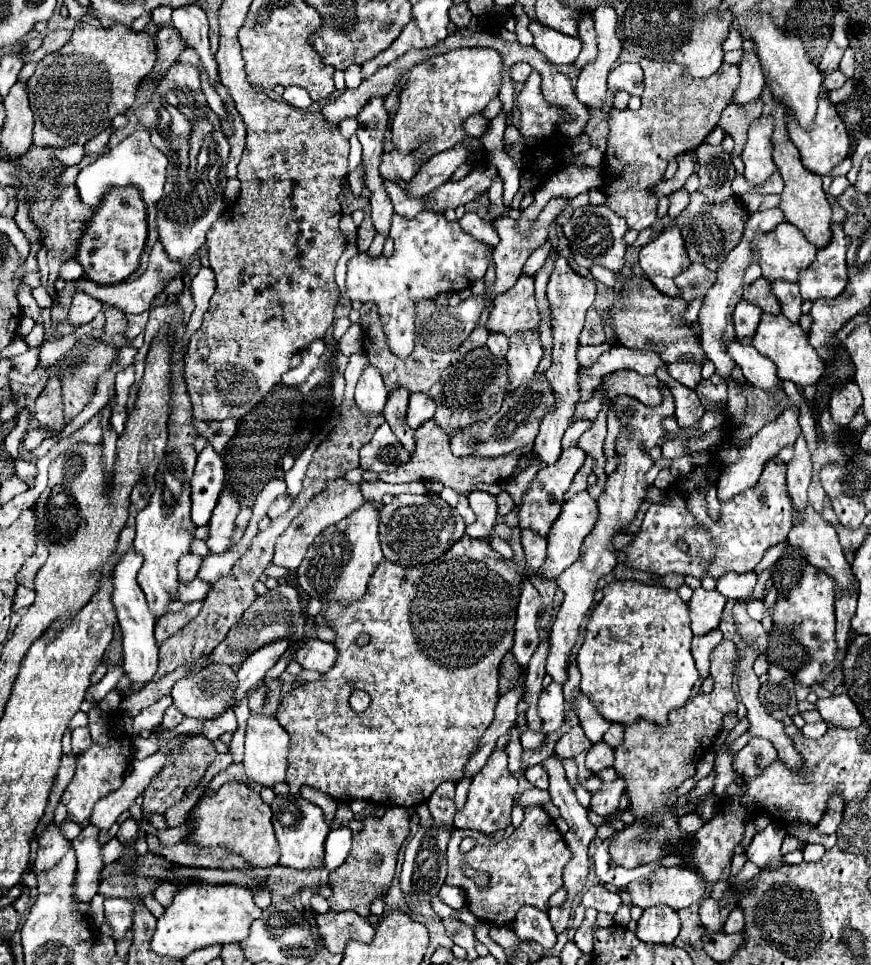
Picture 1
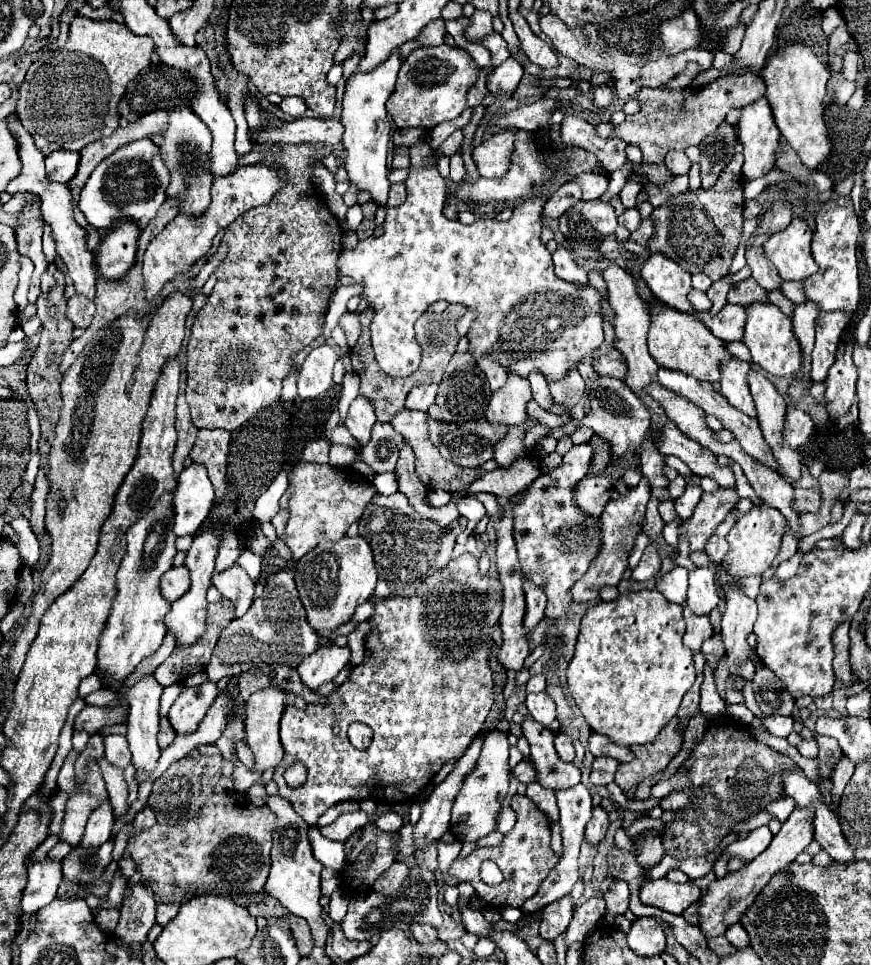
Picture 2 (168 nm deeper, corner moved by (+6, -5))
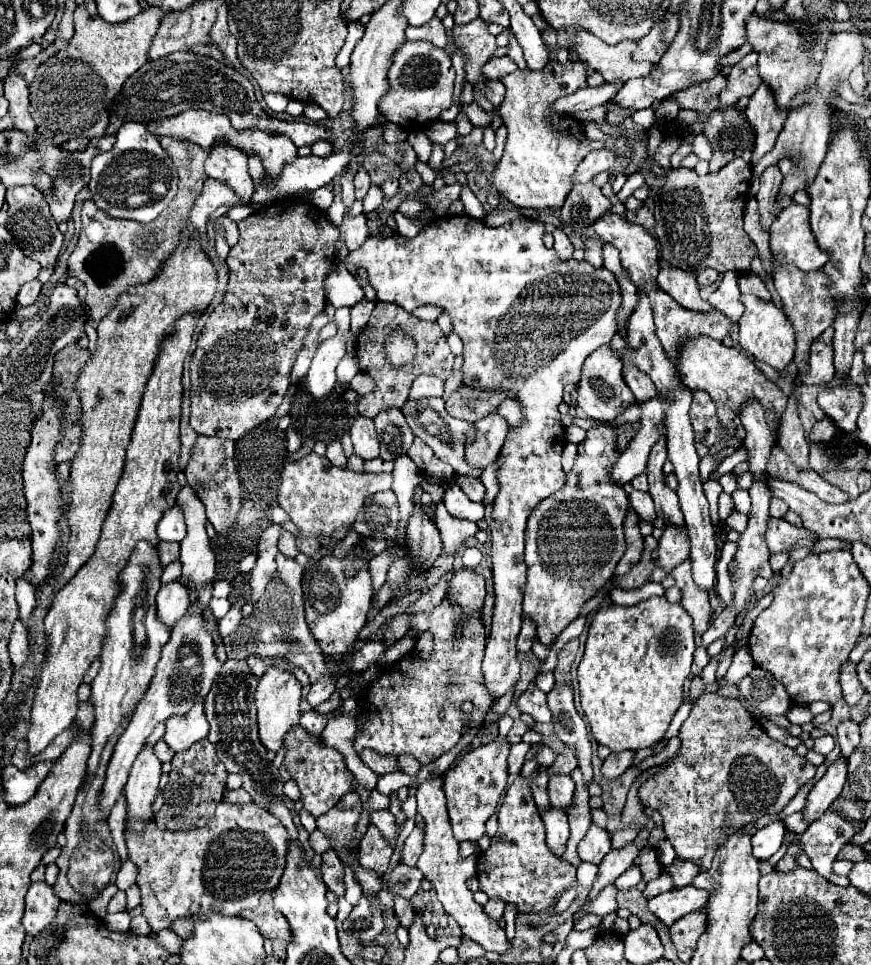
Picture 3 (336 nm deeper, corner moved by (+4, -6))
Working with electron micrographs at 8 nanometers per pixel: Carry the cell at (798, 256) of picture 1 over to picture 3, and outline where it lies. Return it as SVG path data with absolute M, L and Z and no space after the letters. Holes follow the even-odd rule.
M789 205L771 225L771 251L783 263L791 263L803 271L821 269L829 261L829 253L819 249L809 225L809 209L805 205Z

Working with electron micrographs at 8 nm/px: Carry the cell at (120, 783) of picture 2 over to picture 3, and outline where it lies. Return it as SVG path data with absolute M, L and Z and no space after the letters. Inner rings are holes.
M219 803L217 805L217 811L215 815L209 819L209 823L201 829L195 829L195 831L163 831L159 829L153 821L151 825L147 825L147 829L135 837L135 833L127 833L127 849L131 853L131 861L137 861L137 867L139 867L139 889L141 889L141 909L143 909L143 915L147 917L149 921L149 927L151 927L151 933L159 933L163 929L171 929L171 925L181 919L181 917L199 917L199 919L205 919L207 915L211 913L221 913L221 915L239 915L243 909L255 909L259 905L259 899L265 891L271 891L279 885L281 881L281 875L285 871L285 863L287 863L287 829L281 825L281 821L277 817L273 817L269 811L265 809L259 809L255 803L247 803L247 805L231 805L231 803Z

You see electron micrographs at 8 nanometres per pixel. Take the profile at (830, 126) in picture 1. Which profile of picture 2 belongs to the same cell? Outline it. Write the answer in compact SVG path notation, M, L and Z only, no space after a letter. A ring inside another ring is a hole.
M789 44L771 56L761 70L761 76L767 84L767 100L771 104L775 124L785 136L785 140L793 146L801 162L815 170L823 164L831 154L831 138L823 120L823 96L829 80L827 66L813 54L811 48L803 44Z

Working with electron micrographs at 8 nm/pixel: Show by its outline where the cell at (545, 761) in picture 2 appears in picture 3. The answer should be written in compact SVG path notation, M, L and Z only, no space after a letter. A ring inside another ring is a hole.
M553 775L549 779L549 797L555 809L567 811L575 793L575 783L569 775Z

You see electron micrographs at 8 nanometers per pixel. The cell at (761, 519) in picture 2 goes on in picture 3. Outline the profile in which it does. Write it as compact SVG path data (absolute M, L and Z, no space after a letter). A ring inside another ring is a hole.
M769 519L767 523L767 545L771 553L779 553L779 551L791 551L797 541L801 539L811 539L811 541L819 541L819 537L805 529L805 527L795 527L789 525L785 519Z

